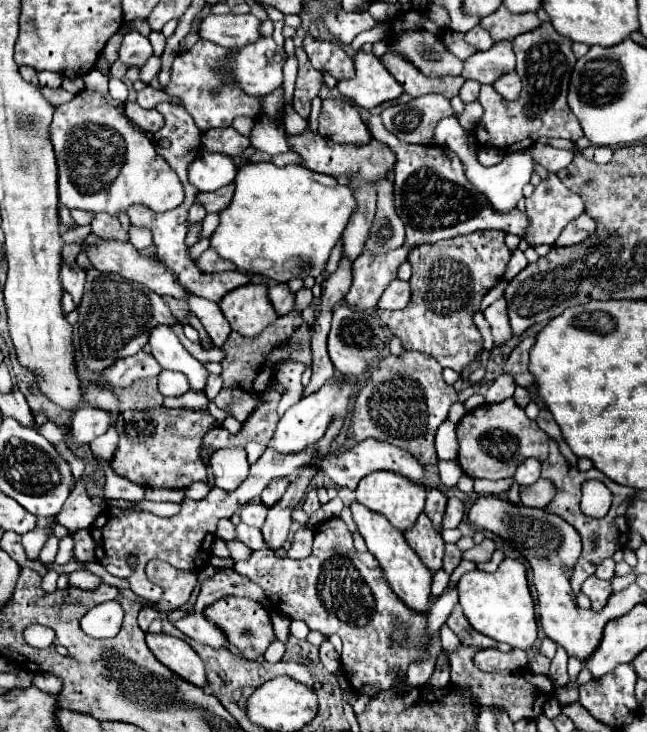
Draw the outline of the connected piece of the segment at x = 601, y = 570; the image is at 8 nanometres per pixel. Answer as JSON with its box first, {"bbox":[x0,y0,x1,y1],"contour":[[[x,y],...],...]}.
{"bbox":[595,559,615,579],"contour":[[[613,559],[603,561],[603,563],[597,567],[595,575],[597,575],[599,579],[611,579],[611,577],[615,575],[615,561],[613,561]]]}

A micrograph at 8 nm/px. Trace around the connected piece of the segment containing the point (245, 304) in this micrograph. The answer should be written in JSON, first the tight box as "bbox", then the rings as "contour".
{"bbox":[221,285,277,337],"contour":[[[243,285],[243,289],[233,289],[223,297],[221,311],[229,321],[231,329],[243,337],[257,337],[267,325],[271,325],[277,315],[267,297],[265,285]]]}

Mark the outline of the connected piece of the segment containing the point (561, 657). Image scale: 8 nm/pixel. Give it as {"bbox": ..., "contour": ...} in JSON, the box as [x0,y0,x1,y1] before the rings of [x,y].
{"bbox":[549,649,569,687],"contour":[[[557,649],[557,655],[555,655],[553,663],[551,663],[549,679],[557,687],[563,687],[569,681],[569,675],[567,675],[567,653],[563,653],[563,649]]]}

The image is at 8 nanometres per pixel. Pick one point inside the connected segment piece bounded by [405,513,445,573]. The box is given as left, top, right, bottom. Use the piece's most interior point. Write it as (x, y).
(427, 544)

